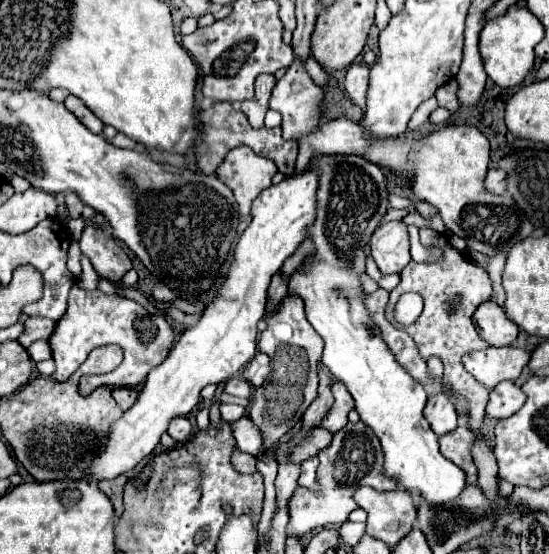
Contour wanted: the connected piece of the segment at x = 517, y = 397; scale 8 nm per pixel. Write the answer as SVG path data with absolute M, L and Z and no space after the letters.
M516 382L498 384L490 392L490 404L486 406L486 414L490 414L492 418L498 418L498 420L508 418L522 408L524 400L526 400L526 396Z

